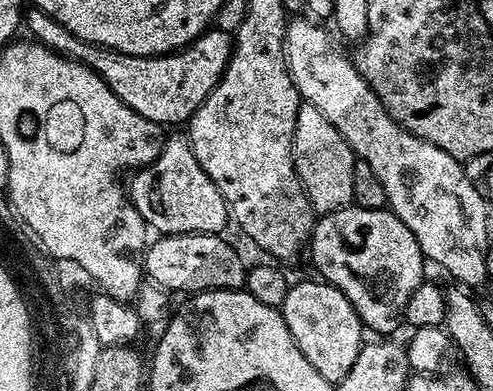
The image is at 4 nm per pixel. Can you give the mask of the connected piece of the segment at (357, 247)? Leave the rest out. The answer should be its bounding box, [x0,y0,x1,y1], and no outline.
[309,204,425,336]

